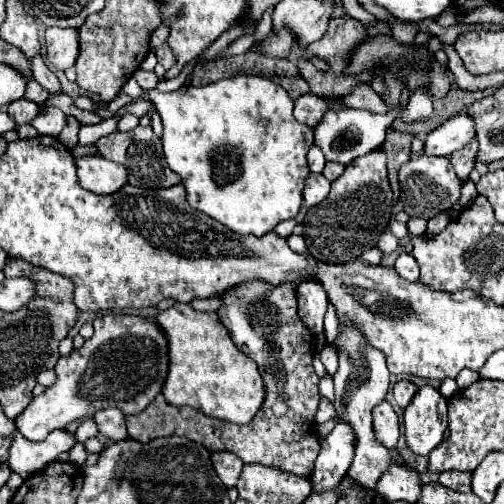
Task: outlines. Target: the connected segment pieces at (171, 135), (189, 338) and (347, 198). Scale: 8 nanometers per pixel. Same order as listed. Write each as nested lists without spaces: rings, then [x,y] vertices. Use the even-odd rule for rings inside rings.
[[[132,76],[122,90],[129,96],[144,97],[156,105],[164,123],[164,159],[168,167],[180,175],[186,199],[194,209],[240,235],[252,233],[256,237],[272,231],[280,221],[296,217],[302,205],[304,179],[310,173],[306,153],[314,143],[314,135],[310,127],[292,117],[294,101],[280,85],[264,77],[230,77],[204,87],[182,85],[176,91],[160,93],[156,89],[142,89]]]
[[[176,303],[158,313],[156,323],[164,327],[170,343],[170,371],[162,395],[174,407],[188,405],[208,417],[248,425],[264,405],[264,379],[256,363],[236,349],[228,331],[214,319],[214,313],[194,311],[186,303]]]
[[[382,149],[370,151],[368,155],[354,159],[344,173],[332,181],[332,189],[328,193],[328,197],[318,203],[316,207],[310,207],[306,217],[304,217],[304,233],[302,237],[306,239],[308,251],[312,253],[312,257],[320,263],[330,263],[330,265],[342,265],[342,263],[350,263],[354,261],[358,255],[362,255],[364,251],[372,249],[378,243],[378,237],[386,231],[390,217],[392,217],[392,189],[388,185],[388,175],[386,175],[386,153]]]

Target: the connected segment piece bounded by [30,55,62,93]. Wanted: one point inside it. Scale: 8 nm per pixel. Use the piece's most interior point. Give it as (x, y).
(42, 74)

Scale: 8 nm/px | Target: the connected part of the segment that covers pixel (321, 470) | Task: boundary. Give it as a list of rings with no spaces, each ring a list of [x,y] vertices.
[[[336,419],[336,427],[328,437],[320,441],[320,445],[322,449],[310,477],[318,491],[326,491],[326,489],[334,489],[338,481],[346,475],[354,459],[356,437],[352,427],[344,423],[344,419]]]

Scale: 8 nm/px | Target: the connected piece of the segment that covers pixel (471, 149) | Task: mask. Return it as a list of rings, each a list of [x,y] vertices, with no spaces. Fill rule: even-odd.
[[[474,139],[470,145],[466,145],[466,147],[460,149],[460,151],[454,151],[454,153],[450,155],[450,161],[452,161],[452,165],[454,165],[454,171],[456,171],[456,175],[458,175],[462,181],[466,181],[468,175],[472,173],[474,165],[476,165],[476,153],[478,153],[478,141]]]

